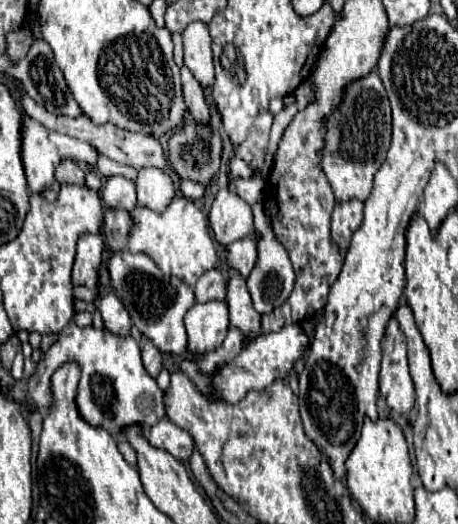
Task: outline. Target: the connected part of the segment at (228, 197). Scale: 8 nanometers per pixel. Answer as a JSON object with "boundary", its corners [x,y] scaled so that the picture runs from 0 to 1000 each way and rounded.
{"boundary":[[[480,361],[454,406],[459,433],[480,468],[502,468],[550,445],[550,403],[511,365]]]}

